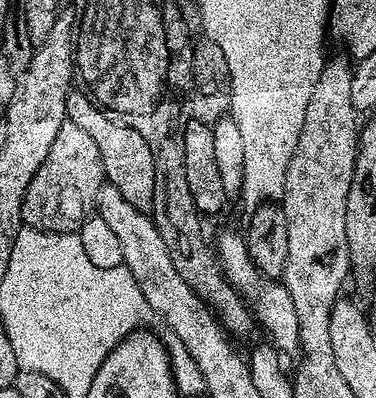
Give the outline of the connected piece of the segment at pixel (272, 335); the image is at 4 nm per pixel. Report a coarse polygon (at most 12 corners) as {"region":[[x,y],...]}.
{"region":[[246,237],[213,242],[223,275],[284,355],[299,350],[297,312],[266,278]]}

